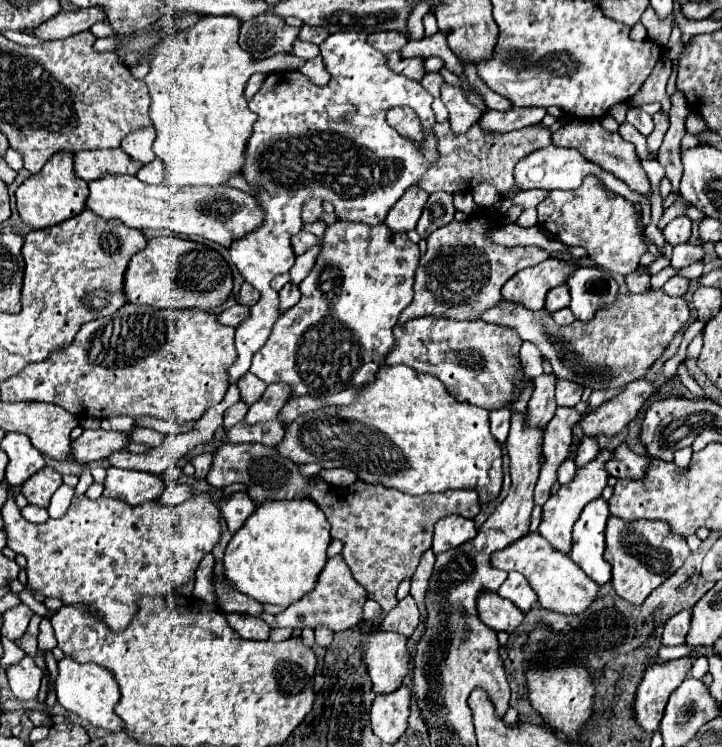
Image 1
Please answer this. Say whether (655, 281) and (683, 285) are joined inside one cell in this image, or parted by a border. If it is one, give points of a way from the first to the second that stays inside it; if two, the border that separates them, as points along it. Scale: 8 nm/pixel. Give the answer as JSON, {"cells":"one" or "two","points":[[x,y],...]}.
{"cells":"two","points":[[662,289],[662,286],[664,286],[664,284],[666,284],[666,282],[668,282],[670,278],[673,278],[677,275]]}

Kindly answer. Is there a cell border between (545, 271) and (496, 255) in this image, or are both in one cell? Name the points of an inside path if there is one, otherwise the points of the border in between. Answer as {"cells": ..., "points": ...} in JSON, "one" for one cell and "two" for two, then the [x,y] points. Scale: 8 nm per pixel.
{"cells":"two","points":[[503,299],[502,288],[504,284],[507,284],[508,280],[512,279],[512,276],[524,271],[524,268],[537,266],[551,255]]}

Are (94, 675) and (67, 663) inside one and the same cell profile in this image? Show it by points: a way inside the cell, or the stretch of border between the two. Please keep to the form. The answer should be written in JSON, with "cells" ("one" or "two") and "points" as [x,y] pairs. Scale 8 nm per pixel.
{"cells":"one","points":[[91,678]]}

